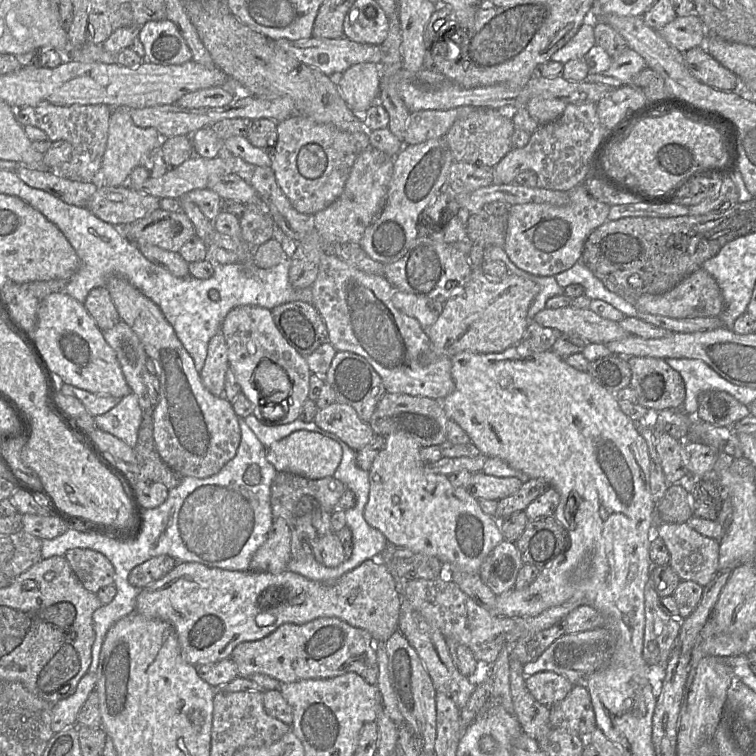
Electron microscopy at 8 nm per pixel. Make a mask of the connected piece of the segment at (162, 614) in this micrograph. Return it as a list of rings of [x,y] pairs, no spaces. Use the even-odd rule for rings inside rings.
[[[367,559],[356,568],[347,572],[339,579],[331,583],[321,583],[310,580],[298,573],[285,570],[281,573],[269,573],[261,571],[226,570],[221,568],[208,567],[197,562],[178,562],[175,567],[161,579],[142,588],[136,600],[135,612],[149,619],[163,620],[171,623],[178,635],[184,659],[194,665],[212,664],[223,659],[228,659],[233,649],[241,642],[262,639],[276,630],[284,623],[303,624],[320,617],[336,617],[348,624],[367,630],[374,640],[386,642],[388,638],[398,630],[398,619],[400,612],[400,595],[397,591],[397,579],[391,574],[386,565],[378,559]]]

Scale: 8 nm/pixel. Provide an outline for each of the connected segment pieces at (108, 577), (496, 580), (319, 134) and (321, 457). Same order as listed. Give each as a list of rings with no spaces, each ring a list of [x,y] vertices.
[[[73,548],[64,556],[87,590],[97,593],[114,583],[114,566],[102,553],[89,548]]]
[[[504,539],[485,557],[478,574],[484,584],[499,595],[514,588],[523,564],[515,542]]]
[[[292,115],[277,122],[276,132],[277,140],[270,150],[271,168],[292,206],[298,212],[309,215],[327,208],[342,194],[360,153],[352,135],[302,115]]]
[[[307,430],[294,431],[266,450],[266,459],[277,472],[289,472],[309,479],[332,476],[341,462],[341,457],[342,448],[336,441]]]

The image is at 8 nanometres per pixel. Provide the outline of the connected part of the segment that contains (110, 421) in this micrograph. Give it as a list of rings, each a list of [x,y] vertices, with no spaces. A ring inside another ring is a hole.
[[[131,392],[110,411],[94,417],[97,428],[121,439],[134,448],[142,421],[142,410],[135,393]]]

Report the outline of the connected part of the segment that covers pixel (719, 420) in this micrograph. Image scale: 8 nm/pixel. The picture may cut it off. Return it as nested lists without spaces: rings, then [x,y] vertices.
[[[707,390],[697,397],[697,417],[715,427],[730,427],[750,416],[748,408],[730,394]]]

